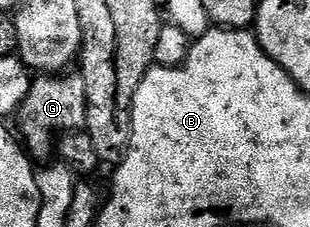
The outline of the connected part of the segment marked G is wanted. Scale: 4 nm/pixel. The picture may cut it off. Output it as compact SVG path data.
M70 71L59 77L38 75L31 80L28 95L16 114L16 133L31 162L46 163L55 156L59 136L71 131L85 130L87 119L88 103L81 72Z

